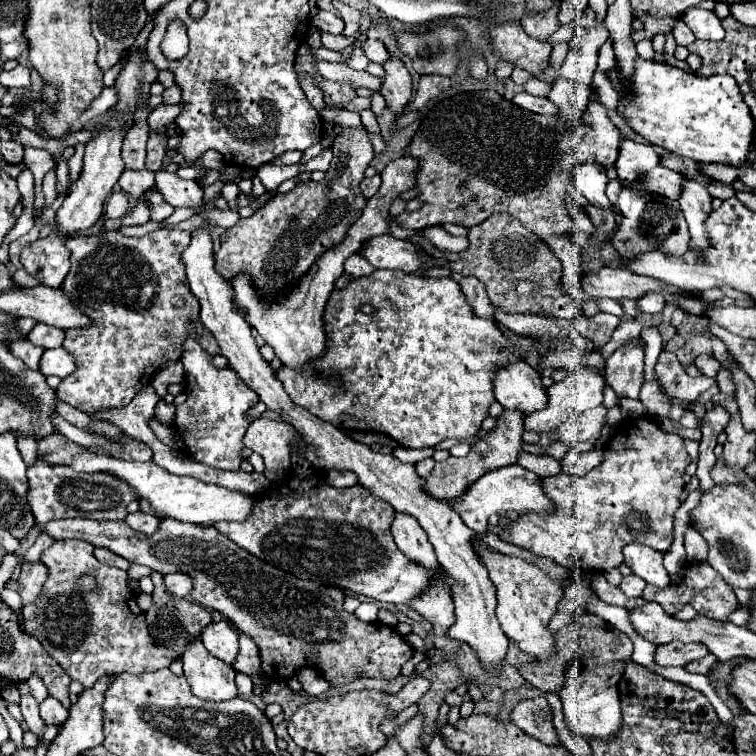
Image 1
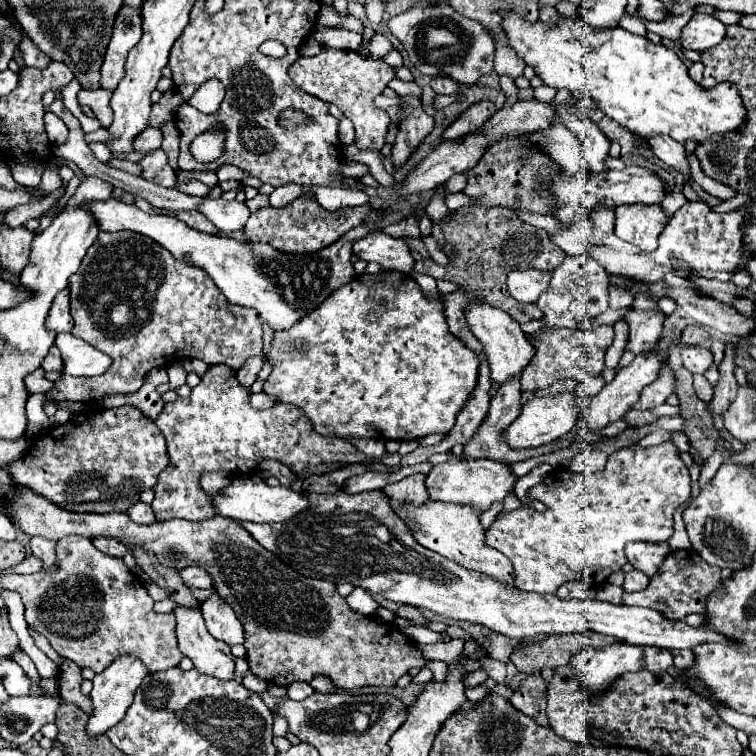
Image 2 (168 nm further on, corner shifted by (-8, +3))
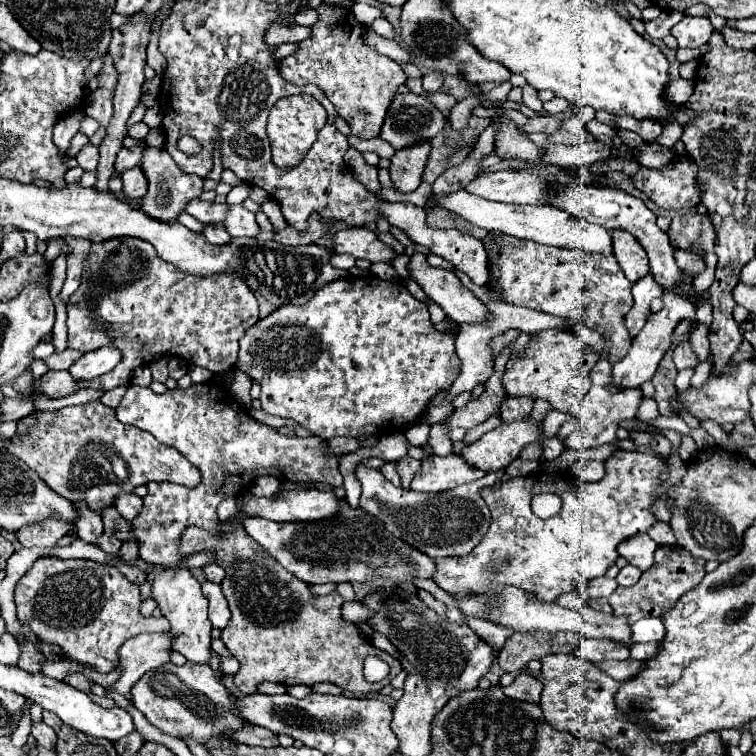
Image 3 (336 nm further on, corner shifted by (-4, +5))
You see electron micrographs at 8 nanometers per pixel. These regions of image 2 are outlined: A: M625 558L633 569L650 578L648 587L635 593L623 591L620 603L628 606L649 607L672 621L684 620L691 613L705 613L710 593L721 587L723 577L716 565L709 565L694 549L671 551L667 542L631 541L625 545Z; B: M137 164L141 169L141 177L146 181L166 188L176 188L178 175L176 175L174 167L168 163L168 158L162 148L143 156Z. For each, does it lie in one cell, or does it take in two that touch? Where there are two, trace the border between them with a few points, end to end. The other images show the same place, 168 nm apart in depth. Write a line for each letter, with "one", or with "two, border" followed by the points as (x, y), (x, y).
A: two, border (671, 552), (663, 559), (658, 570), (650, 578)
B: one

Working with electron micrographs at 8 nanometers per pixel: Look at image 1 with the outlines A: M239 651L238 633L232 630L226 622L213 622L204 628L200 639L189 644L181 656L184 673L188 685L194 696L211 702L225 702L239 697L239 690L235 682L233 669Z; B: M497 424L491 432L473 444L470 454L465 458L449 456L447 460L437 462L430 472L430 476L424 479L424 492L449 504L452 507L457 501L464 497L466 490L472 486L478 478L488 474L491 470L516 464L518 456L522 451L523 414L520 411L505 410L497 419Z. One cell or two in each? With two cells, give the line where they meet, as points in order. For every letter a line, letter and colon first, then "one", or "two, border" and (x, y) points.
A: two, border (200, 638), (203, 646), (212, 655), (217, 659), (222, 659), (232, 667)
B: one

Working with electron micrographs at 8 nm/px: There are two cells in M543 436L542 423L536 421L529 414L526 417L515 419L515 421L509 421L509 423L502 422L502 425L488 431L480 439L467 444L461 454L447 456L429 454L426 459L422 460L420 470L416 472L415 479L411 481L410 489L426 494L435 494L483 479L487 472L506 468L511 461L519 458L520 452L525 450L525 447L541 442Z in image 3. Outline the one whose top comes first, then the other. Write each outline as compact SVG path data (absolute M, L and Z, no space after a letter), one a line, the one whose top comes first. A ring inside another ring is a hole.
M528 414L509 423L502 422L480 439L467 444L461 456L486 472L498 471L518 459L525 447L541 442L543 436L542 423Z
M429 454L421 462L420 470L412 479L410 489L426 494L440 493L483 479L487 472L463 459L461 454L439 456Z

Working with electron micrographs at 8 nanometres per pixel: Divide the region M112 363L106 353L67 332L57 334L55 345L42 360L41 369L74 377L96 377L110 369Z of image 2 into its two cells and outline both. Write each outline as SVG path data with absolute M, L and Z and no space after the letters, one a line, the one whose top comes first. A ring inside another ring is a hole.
M71 332L57 334L55 346L63 359L62 373L74 377L100 376L110 369L113 363L112 358L106 353L74 337Z
M52 345L47 353L46 357L42 360L41 369L44 372L58 372L62 373L64 369L64 363L60 351L55 345Z

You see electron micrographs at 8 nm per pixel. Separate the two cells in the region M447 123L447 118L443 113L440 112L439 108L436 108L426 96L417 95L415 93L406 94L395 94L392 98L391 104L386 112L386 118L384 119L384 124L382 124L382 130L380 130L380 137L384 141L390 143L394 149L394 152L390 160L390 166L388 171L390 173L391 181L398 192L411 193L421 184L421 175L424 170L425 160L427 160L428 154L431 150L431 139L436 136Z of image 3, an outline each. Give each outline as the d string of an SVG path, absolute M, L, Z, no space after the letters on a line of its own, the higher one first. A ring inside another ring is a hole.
M395 94L386 112L380 137L394 149L431 141L447 123L447 118L426 96Z
M418 142L398 149L392 155L388 171L398 192L411 193L421 184L425 160L431 150L431 142Z

